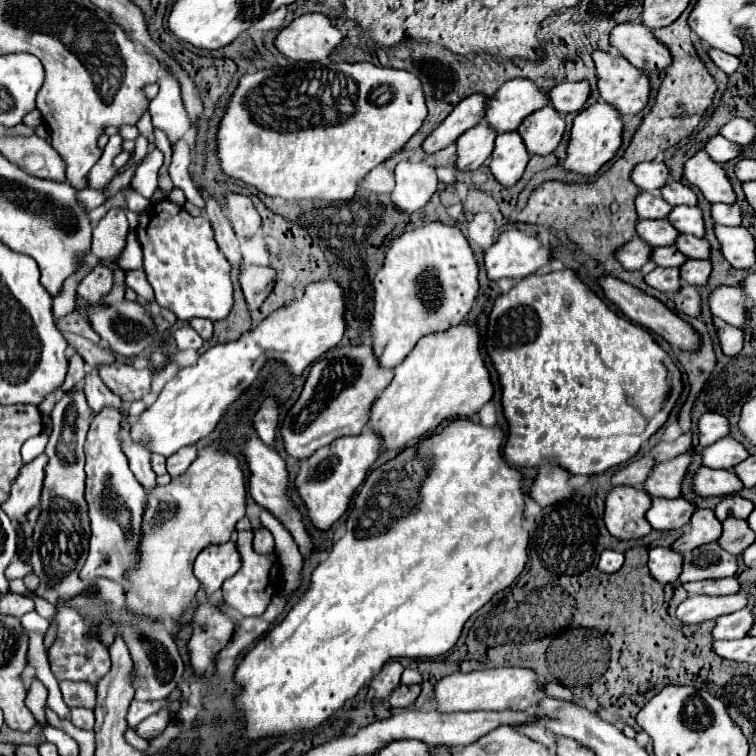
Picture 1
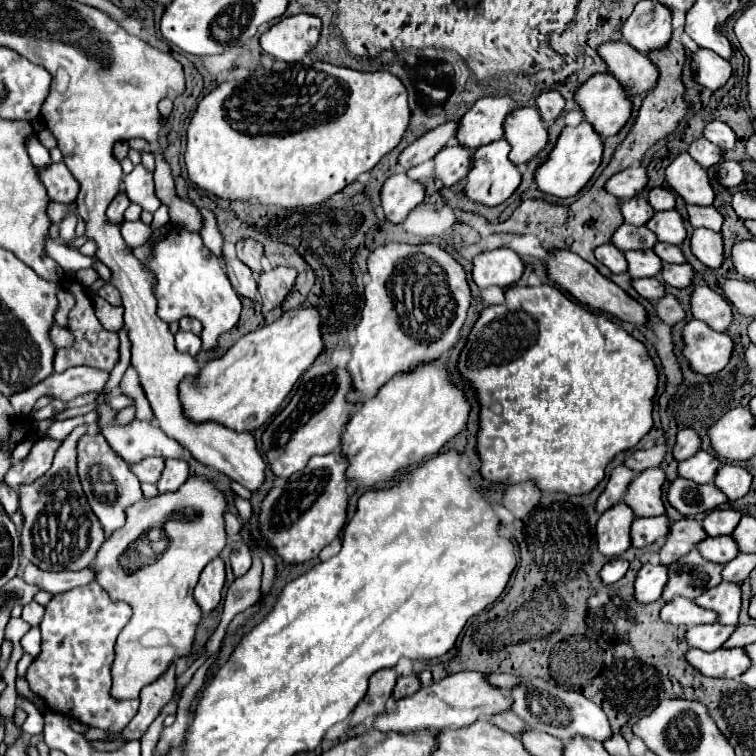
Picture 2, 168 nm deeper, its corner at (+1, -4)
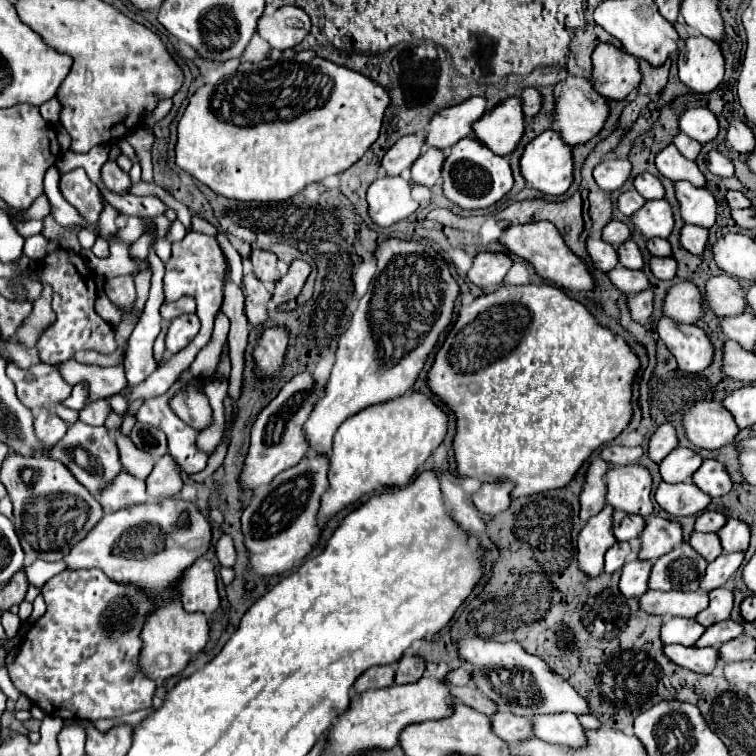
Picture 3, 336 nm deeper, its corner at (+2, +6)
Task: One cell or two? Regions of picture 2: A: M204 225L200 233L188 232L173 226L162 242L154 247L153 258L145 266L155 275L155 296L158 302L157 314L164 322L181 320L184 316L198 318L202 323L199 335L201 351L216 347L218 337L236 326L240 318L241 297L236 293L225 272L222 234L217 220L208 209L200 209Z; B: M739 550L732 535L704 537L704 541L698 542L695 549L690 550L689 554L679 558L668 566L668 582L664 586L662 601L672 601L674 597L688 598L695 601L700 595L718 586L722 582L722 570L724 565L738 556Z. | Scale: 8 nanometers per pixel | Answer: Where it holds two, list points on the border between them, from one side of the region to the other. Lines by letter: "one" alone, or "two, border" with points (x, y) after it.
A: two, border (199, 233), (203, 243), (217, 257), (223, 267)
B: two, border (694, 549), (710, 561), (723, 565)

